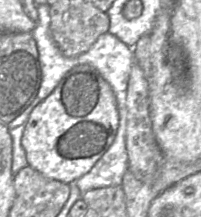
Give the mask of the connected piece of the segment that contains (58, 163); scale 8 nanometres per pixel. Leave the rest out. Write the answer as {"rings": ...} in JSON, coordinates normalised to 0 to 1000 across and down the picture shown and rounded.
{"rings":[[[443,295],[363,309],[274,410],[154,512],[119,585],[104,664],[139,765],[234,820],[348,848],[428,802],[567,650],[592,567],[577,456],[547,392]]]}

